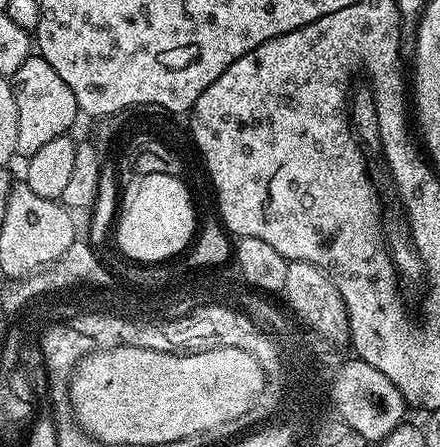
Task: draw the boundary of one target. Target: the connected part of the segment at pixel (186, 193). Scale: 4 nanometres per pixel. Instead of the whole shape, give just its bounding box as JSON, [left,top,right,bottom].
[113,174,197,265]

